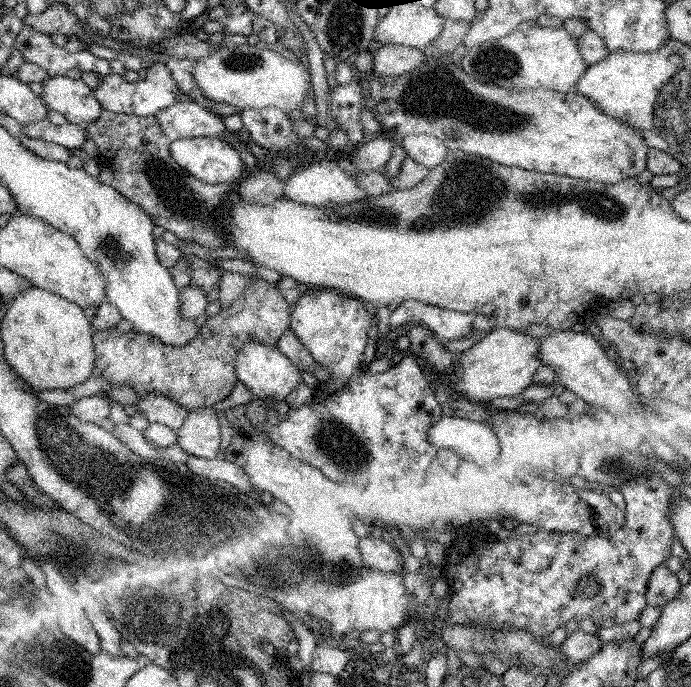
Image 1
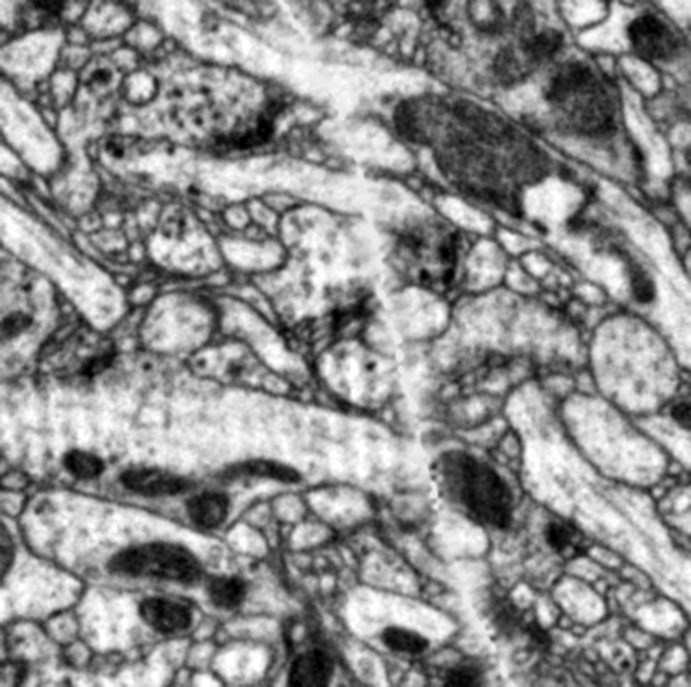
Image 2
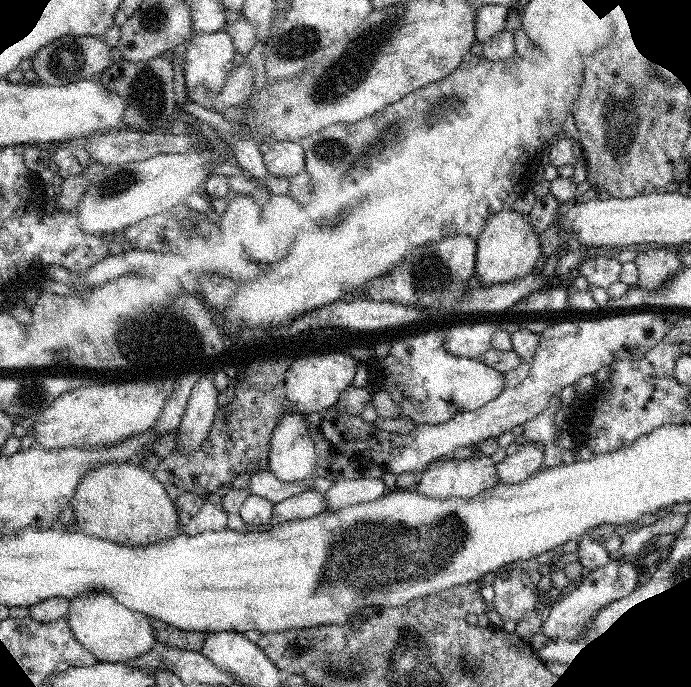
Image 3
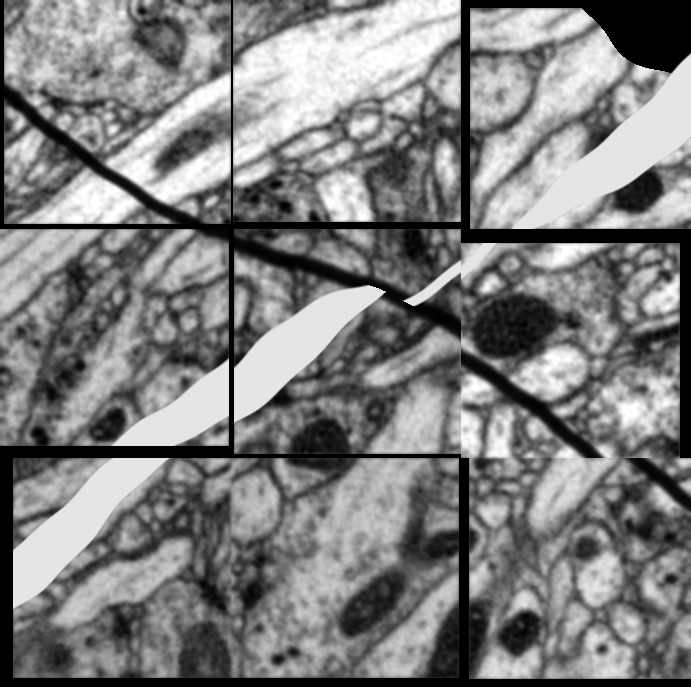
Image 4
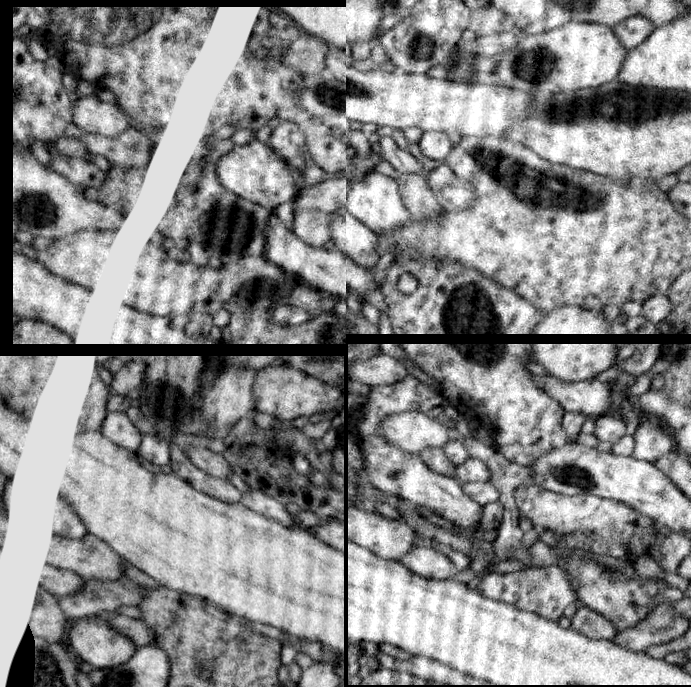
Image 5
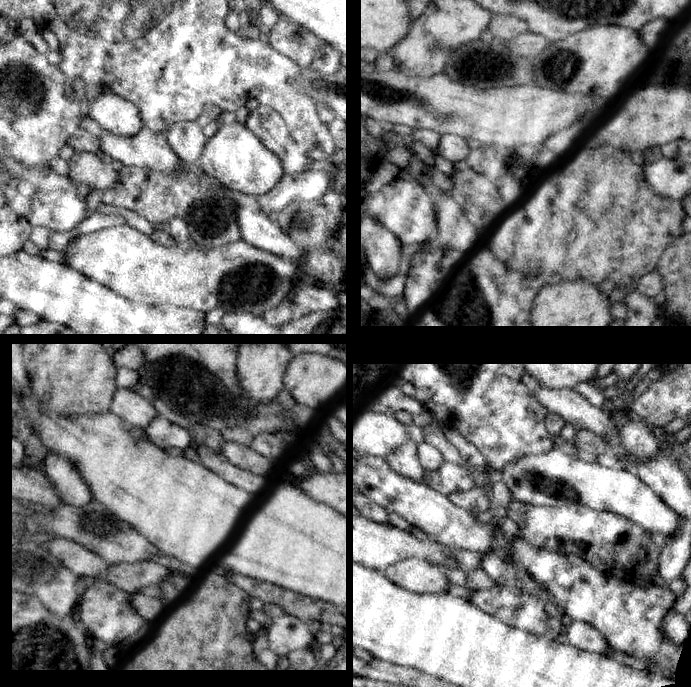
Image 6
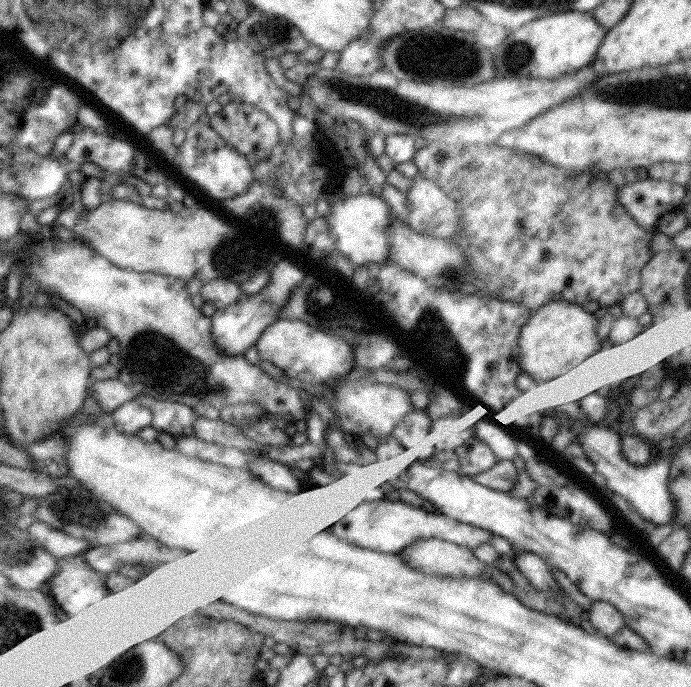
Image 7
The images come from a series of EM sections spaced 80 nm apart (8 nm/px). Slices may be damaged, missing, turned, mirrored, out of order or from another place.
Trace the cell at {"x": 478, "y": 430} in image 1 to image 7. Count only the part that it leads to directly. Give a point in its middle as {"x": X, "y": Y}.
{"x": 364, "y": 408}

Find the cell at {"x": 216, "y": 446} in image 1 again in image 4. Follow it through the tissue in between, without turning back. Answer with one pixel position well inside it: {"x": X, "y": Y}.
{"x": 344, "y": 195}

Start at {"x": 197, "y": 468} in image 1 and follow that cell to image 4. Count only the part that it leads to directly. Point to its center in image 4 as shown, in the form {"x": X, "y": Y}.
{"x": 250, "y": 174}

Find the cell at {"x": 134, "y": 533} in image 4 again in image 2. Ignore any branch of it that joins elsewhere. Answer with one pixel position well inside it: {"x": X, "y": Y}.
{"x": 192, "y": 99}

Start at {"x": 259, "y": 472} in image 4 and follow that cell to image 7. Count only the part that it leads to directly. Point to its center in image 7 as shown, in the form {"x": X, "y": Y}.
{"x": 559, "y": 341}

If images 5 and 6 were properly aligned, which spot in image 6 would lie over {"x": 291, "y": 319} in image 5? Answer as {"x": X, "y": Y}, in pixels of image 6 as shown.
{"x": 291, "y": 315}

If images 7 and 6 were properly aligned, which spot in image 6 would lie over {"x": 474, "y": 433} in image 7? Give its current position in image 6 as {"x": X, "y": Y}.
{"x": 455, "y": 453}

